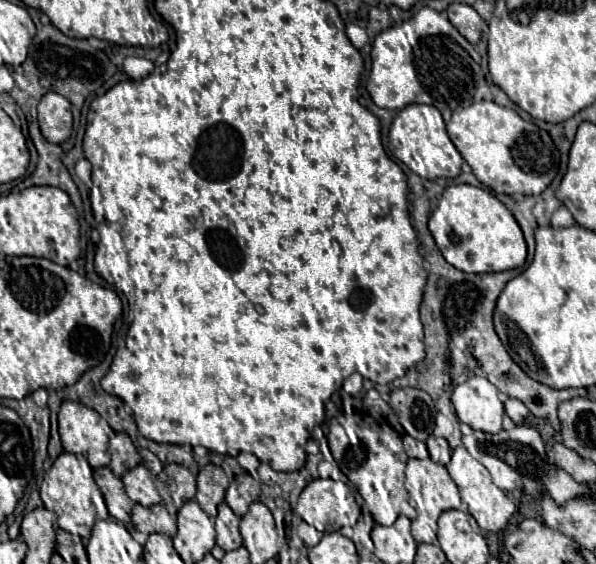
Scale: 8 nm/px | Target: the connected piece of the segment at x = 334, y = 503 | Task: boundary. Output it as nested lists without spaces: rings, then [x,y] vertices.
[[[317,478],[301,492],[295,514],[327,534],[343,526],[355,526],[361,508],[347,484]]]

